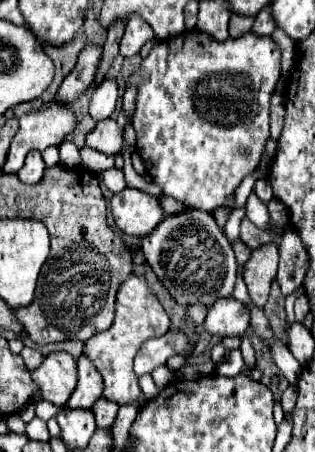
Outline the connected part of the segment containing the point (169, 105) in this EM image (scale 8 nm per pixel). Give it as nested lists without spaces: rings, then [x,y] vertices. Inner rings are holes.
[[[186,29],[152,47],[128,83],[138,85],[134,109],[136,151],[146,165],[146,173],[162,187],[164,195],[190,207],[212,211],[258,167],[264,145],[270,139],[270,97],[280,79],[280,59],[282,51],[276,41],[254,31],[236,39],[216,41],[200,29]]]

